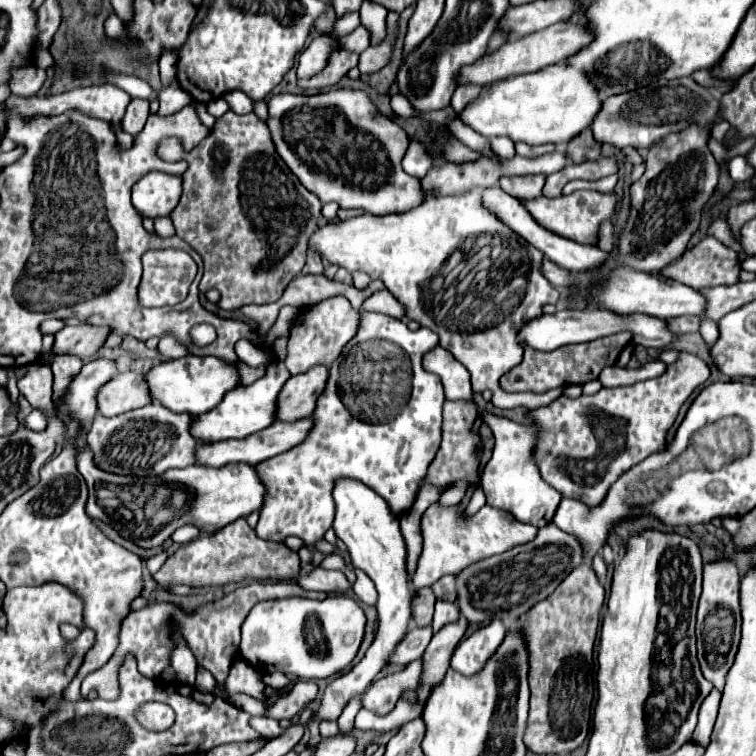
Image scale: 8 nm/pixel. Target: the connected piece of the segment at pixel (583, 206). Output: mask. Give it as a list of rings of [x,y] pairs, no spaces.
[[[575,191],[571,195],[563,195],[563,197],[555,197],[555,199],[541,195],[531,201],[521,201],[521,203],[531,213],[531,217],[535,221],[539,221],[545,229],[555,231],[561,237],[567,237],[567,239],[573,239],[573,241],[585,243],[585,245],[591,245],[595,241],[595,233],[597,233],[601,221],[611,219],[613,211],[615,211],[615,195],[605,195],[605,193],[597,193],[597,191]]]

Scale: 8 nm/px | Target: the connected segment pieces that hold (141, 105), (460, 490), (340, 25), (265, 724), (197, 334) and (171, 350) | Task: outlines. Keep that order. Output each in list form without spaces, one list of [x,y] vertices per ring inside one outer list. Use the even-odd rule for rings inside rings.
[[[131,99],[129,107],[125,111],[125,117],[121,121],[121,127],[123,127],[123,131],[127,131],[131,135],[137,135],[143,129],[147,117],[149,117],[149,101]]]
[[[457,481],[453,487],[450,487],[441,495],[438,503],[446,507],[456,505],[464,498],[468,489],[468,483],[465,483],[465,481]]]
[[[355,11],[355,13],[345,13],[343,17],[335,19],[331,37],[337,39],[337,37],[343,37],[343,35],[349,35],[349,33],[355,31],[359,25],[361,25],[361,21],[359,21],[359,13],[357,13],[357,11]]]
[[[265,716],[252,717],[250,719],[250,726],[262,736],[269,739],[281,735],[286,730],[279,725],[278,721]]]
[[[199,324],[194,326],[190,331],[190,336],[193,342],[202,347],[212,343],[216,337],[216,330],[209,324]]]
[[[163,337],[163,339],[159,341],[159,353],[161,353],[165,359],[177,359],[177,357],[187,355],[185,347],[179,345],[179,343],[175,343],[171,337]]]

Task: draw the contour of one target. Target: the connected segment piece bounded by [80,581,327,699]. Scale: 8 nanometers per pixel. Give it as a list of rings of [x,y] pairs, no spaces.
[[[281,581],[281,583],[249,583],[249,585],[243,585],[239,589],[235,589],[233,593],[227,593],[223,595],[221,599],[213,601],[213,603],[205,603],[193,611],[185,611],[183,607],[175,605],[175,603],[149,603],[147,607],[143,607],[141,611],[131,611],[127,615],[127,619],[123,621],[121,625],[121,633],[119,633],[119,647],[115,651],[115,655],[111,657],[111,661],[107,665],[103,665],[101,669],[89,673],[83,683],[81,683],[81,696],[83,699],[87,699],[87,695],[91,689],[97,689],[99,697],[101,699],[115,699],[117,695],[111,695],[111,671],[115,671],[117,675],[117,669],[115,669],[115,659],[123,657],[125,653],[131,653],[137,663],[139,663],[139,671],[145,673],[147,677],[159,677],[167,667],[169,667],[169,657],[171,657],[171,647],[175,647],[175,643],[171,643],[171,631],[175,631],[175,627],[179,629],[179,633],[183,633],[185,637],[185,643],[187,647],[191,647],[195,659],[197,659],[197,665],[207,669],[219,683],[225,681],[225,677],[229,675],[229,669],[231,669],[231,663],[233,663],[233,657],[237,653],[237,647],[239,647],[239,627],[243,623],[243,619],[247,617],[247,613],[251,611],[253,605],[257,605],[259,601],[267,601],[267,599],[281,599],[281,597],[309,597],[309,599],[325,599],[327,595],[325,593],[317,593],[317,591],[305,591],[301,589],[295,581]]]

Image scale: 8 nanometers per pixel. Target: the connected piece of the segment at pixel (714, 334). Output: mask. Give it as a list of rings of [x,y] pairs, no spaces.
[[[703,319],[703,321],[701,321],[701,327],[699,327],[699,333],[701,333],[701,337],[703,337],[709,345],[713,345],[715,339],[719,337],[717,323],[715,323],[715,321],[709,321],[709,319]]]

